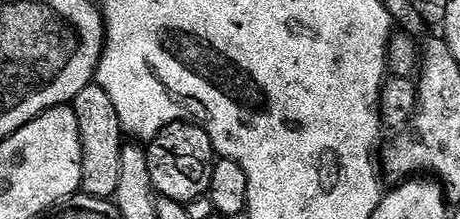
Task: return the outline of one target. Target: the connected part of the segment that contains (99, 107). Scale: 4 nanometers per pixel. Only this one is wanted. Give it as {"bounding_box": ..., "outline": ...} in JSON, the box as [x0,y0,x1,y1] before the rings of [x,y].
{"bounding_box":[72,81,124,200],"outline":[[[96,81],[80,89],[80,93],[76,93],[72,106],[76,113],[76,125],[80,125],[81,190],[97,199],[113,200],[116,189],[120,185],[120,157],[124,146],[120,116],[116,114],[108,93],[104,93],[104,89]]]}

